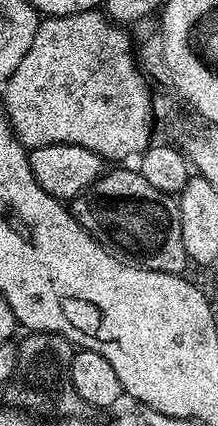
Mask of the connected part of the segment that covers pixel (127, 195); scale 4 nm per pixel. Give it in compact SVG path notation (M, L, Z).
M127 167L108 168L81 196L70 202L71 212L75 214L81 227L91 232L92 239L100 241L113 256L120 257L127 264L139 269L182 274L183 268L189 265L189 260L181 239L178 200L172 194L157 191L157 187L152 187L134 168L123 168Z

